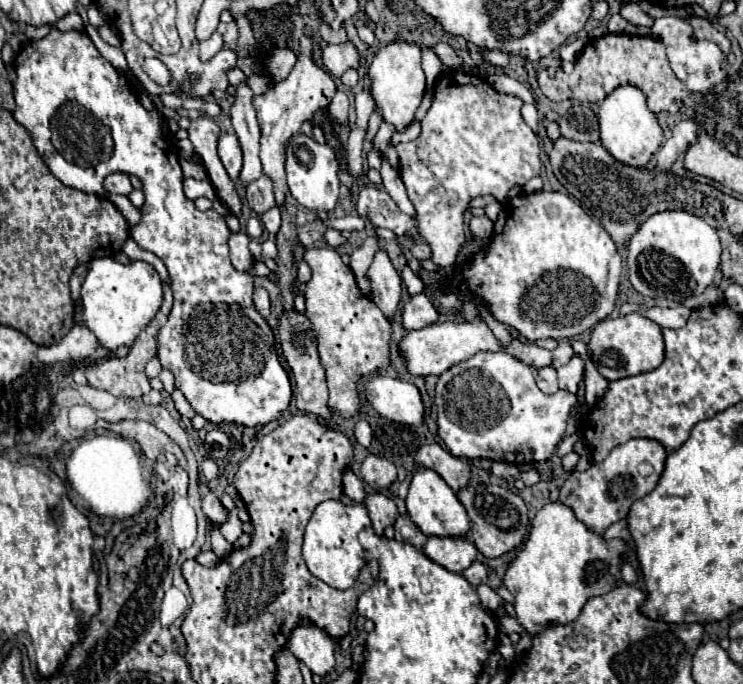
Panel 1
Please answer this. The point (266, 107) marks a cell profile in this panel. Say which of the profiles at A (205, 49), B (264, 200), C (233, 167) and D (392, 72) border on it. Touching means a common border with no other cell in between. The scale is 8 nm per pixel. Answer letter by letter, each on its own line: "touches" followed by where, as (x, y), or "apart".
A: apart
B: touches (273, 187)
C: apart
D: apart

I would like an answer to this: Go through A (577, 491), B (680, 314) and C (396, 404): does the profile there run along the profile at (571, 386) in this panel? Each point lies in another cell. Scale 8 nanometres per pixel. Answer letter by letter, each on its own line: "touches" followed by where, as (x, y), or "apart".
A: apart
B: apart
C: apart

